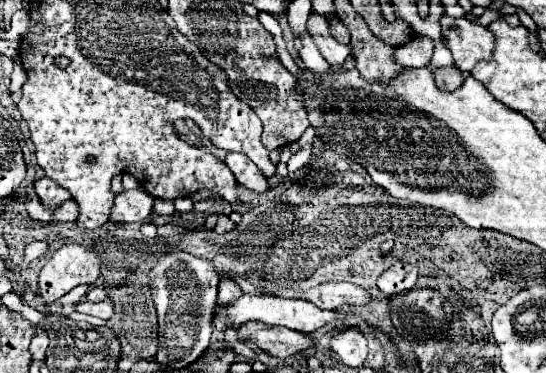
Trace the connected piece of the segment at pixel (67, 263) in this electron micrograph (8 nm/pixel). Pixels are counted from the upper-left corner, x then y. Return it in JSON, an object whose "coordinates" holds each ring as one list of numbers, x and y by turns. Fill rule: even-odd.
{"coordinates":[[64,245,48,257,38,275,42,305,48,307,82,283,96,283,100,259,82,245]]}

